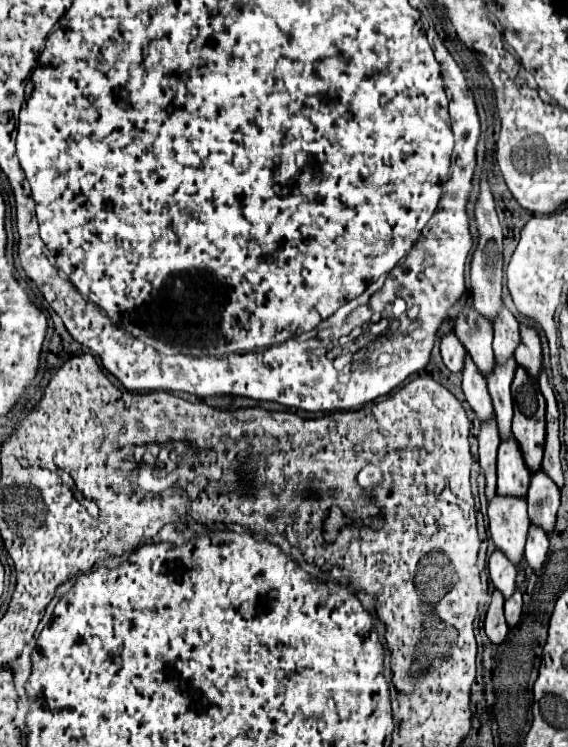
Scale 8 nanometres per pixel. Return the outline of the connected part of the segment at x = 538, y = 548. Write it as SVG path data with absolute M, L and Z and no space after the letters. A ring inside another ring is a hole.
M530 527L528 541L526 541L526 563L534 569L534 573L540 573L548 559L548 537L538 527Z

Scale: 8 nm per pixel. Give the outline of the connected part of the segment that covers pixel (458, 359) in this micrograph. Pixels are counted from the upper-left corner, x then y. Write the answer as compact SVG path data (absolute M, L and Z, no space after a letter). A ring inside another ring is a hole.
M454 333L446 335L442 339L442 347L440 349L442 349L442 359L444 359L444 365L448 367L448 371L450 373L462 373L464 359L466 359L466 349L458 341L458 337Z

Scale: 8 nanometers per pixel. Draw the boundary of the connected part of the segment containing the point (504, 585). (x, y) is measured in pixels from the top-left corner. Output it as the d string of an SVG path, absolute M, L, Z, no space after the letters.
M494 551L490 555L488 569L494 587L504 595L504 599L510 599L510 593L516 591L516 567L508 561L502 551Z

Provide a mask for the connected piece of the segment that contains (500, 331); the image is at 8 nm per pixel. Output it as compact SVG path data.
M504 307L494 321L494 355L496 363L506 363L514 357L516 347L520 345L520 329L516 317Z

